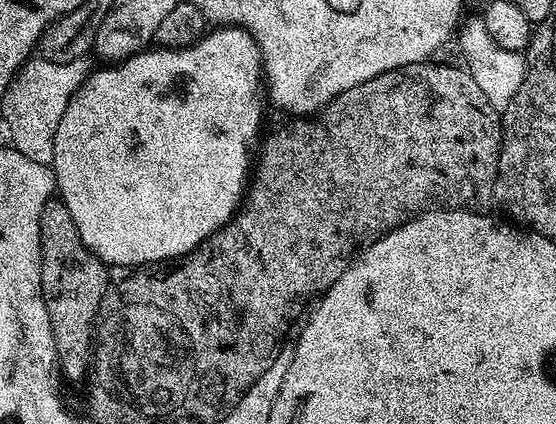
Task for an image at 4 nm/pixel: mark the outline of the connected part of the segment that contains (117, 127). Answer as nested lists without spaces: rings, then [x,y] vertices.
[[[234,26],[216,27],[208,31],[198,44],[189,48],[155,46],[114,66],[103,66],[100,72],[95,70],[88,75],[87,80],[75,91],[74,98],[57,126],[53,167],[58,199],[62,200],[69,214],[73,214],[73,223],[77,225],[77,234],[81,234],[81,242],[85,242],[87,249],[98,260],[108,266],[154,266],[160,262],[171,262],[186,256],[235,215],[249,184],[247,147],[254,142],[259,132],[259,84],[261,88],[264,76],[259,41],[248,29]]]

